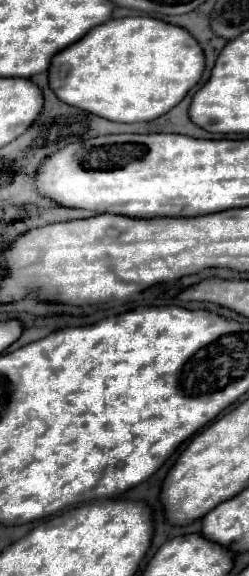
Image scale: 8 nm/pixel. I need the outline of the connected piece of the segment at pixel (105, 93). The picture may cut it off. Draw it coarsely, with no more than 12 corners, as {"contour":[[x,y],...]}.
{"contour":[[153,17],[109,19],[53,55],[67,105],[137,123],[205,69]]}

